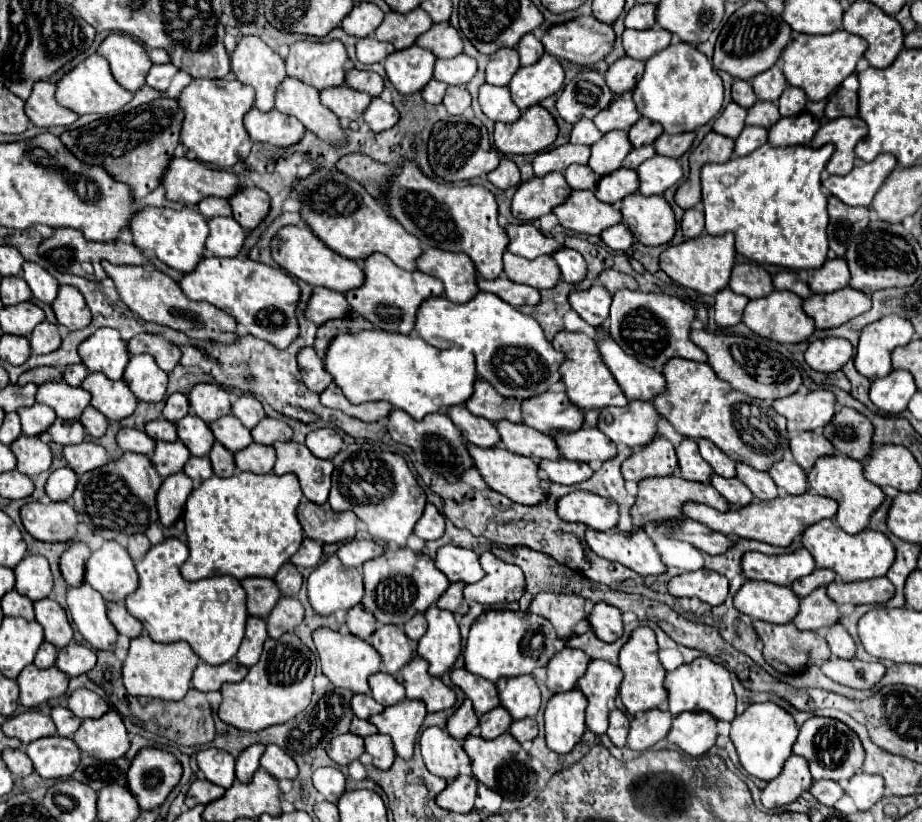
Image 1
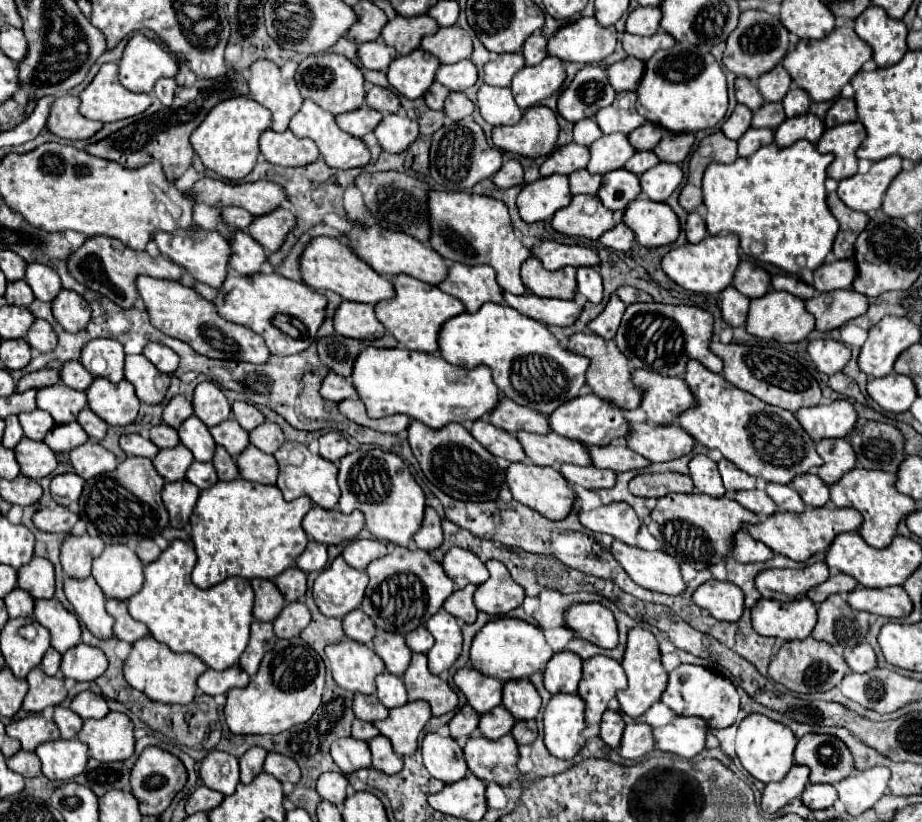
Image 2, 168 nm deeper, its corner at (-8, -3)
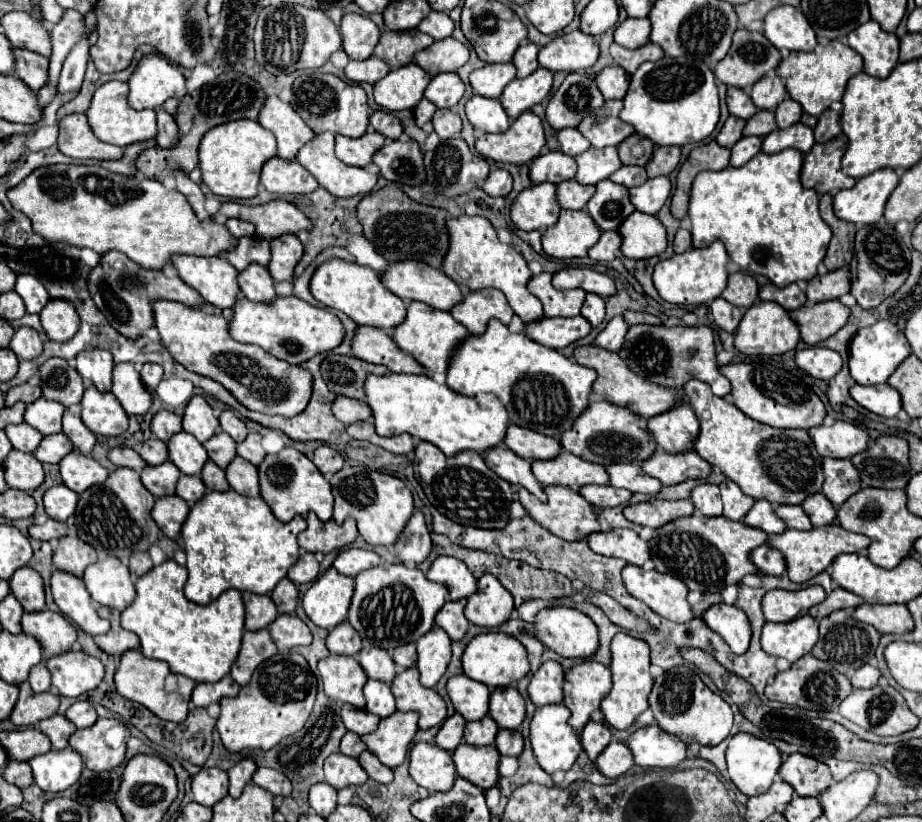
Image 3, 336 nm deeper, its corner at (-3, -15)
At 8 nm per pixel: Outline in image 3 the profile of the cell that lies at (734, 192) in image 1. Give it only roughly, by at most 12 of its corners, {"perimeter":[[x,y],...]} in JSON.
{"perimeter":[[802,153],[700,173],[694,245],[778,287],[810,281],[832,231]]}

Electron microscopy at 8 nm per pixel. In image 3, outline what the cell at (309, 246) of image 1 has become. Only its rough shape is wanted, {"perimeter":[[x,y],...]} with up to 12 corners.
{"perimeter":[[324,261],[310,293],[356,325],[392,329],[406,305],[380,273]]}

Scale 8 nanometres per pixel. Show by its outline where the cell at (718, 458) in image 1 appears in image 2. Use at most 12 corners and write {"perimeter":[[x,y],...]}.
{"perimeter":[[727,459],[719,461],[727,493],[755,489],[755,477],[745,475]]}

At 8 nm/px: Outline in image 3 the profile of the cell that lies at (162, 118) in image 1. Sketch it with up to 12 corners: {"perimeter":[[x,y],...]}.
{"perimeter":[[218,75],[180,99],[178,143],[136,157],[146,179],[190,173],[202,135],[256,119],[264,89],[246,75]]}

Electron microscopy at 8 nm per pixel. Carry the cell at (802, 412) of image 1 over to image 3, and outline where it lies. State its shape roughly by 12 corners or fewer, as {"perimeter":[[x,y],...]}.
{"perimeter":[[848,421],[812,427],[818,455],[848,459],[868,433]]}

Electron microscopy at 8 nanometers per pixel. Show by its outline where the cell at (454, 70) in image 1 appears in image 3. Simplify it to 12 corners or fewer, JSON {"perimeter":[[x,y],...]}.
{"perimeter":[[456,73],[432,77],[424,97],[436,107],[454,107],[464,97]]}

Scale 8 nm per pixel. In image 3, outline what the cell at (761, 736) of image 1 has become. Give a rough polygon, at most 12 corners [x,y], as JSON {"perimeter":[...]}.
{"perimeter":[[736,733],[728,775],[748,797],[768,791],[782,755],[770,741]]}

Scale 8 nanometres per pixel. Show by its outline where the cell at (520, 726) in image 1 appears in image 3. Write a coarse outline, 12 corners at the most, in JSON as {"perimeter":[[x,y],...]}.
{"perimeter":[[502,729],[496,749],[502,755],[518,757],[524,749],[520,731]]}

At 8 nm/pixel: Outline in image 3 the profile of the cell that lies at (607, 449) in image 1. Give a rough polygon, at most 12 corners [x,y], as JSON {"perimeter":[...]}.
{"perimeter":[[638,463],[608,465],[612,487],[654,495],[662,483]]}

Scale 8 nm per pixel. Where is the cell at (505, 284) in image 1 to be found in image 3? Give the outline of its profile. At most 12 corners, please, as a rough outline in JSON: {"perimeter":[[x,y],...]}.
{"perimeter":[[542,317],[524,333],[550,349],[586,337],[584,317]]}

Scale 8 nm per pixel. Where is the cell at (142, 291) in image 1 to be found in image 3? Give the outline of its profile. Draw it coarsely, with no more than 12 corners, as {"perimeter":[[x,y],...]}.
{"perimeter":[[152,301],[162,345],[244,407],[294,417],[312,375],[228,335],[228,321]]}

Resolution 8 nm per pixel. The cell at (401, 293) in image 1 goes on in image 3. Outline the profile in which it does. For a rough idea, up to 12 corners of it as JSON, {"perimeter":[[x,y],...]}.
{"perimeter":[[410,301],[394,343],[428,375],[444,373],[466,327]]}

